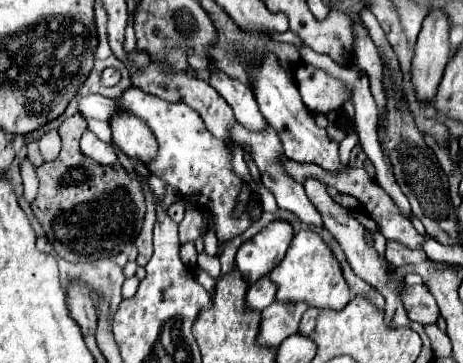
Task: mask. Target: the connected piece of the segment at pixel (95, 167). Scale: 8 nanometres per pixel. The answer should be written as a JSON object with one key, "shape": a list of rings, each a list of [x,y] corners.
{"shape":[[[67,116],[59,126],[59,136],[63,140],[63,150],[57,160],[45,162],[37,168],[39,176],[39,192],[37,198],[31,202],[33,214],[39,220],[39,224],[45,230],[47,240],[53,244],[59,258],[67,262],[87,262],[87,260],[101,260],[101,258],[113,258],[119,252],[125,252],[133,246],[135,238],[141,232],[143,216],[145,216],[145,192],[143,184],[127,174],[127,170],[115,162],[115,164],[97,164],[95,160],[87,158],[79,150],[79,140],[87,128],[87,122],[79,116]]]}

